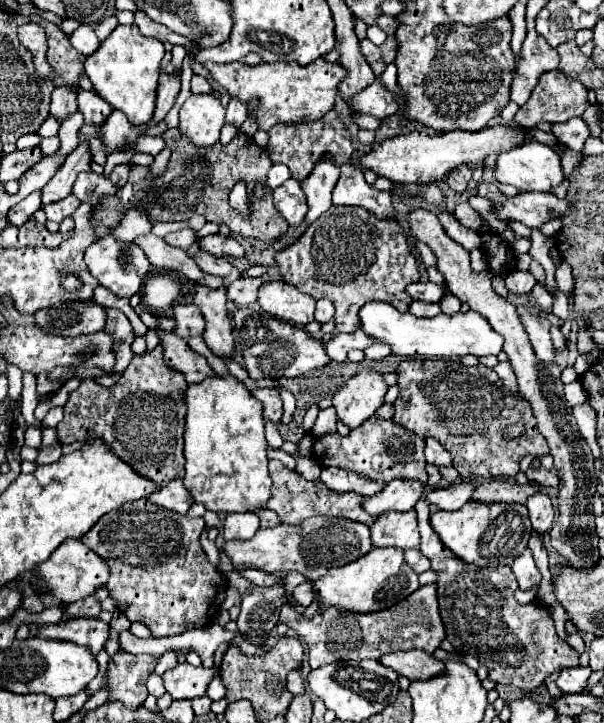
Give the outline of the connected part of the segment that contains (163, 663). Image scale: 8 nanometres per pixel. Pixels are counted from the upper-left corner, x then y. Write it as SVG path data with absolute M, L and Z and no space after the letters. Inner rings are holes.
M169 650L169 652L165 652L163 656L159 656L159 662L157 662L157 666L155 666L155 672L161 676L165 670L173 668L175 664L177 664L177 652L175 652L175 650Z

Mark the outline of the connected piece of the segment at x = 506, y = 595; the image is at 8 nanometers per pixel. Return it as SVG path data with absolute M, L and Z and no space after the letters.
M421 498L415 510L421 532L419 550L431 560L431 568L437 574L439 612L447 630L447 640L455 650L471 654L479 664L487 666L489 680L513 684L523 690L535 690L561 668L579 666L575 648L557 636L549 608L539 600L525 606L515 600L513 592L517 590L517 580L509 566L465 566L465 562L453 558L453 554L441 546L437 534L433 534L433 528L429 526L429 502Z

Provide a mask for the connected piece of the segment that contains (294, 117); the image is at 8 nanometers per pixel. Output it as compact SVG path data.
M323 58L307 64L297 66L295 62L275 62L275 64L257 64L247 66L243 62L231 62L231 64L203 64L211 80L227 90L231 98L241 100L247 104L249 100L257 98L261 104L259 108L249 106L249 116L257 120L259 130L269 130L277 122L301 122L301 120L319 120L323 114L327 114L335 104L337 84L345 76L345 70L339 64L331 64Z

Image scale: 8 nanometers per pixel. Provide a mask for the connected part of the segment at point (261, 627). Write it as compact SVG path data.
M231 570L227 574L229 586L235 586L241 596L241 614L237 618L237 628L245 636L247 642L255 646L263 646L267 634L277 626L279 622L279 608L283 602L287 602L287 594L283 590L283 584L277 584L273 588L261 588L247 578L243 578L237 570Z

